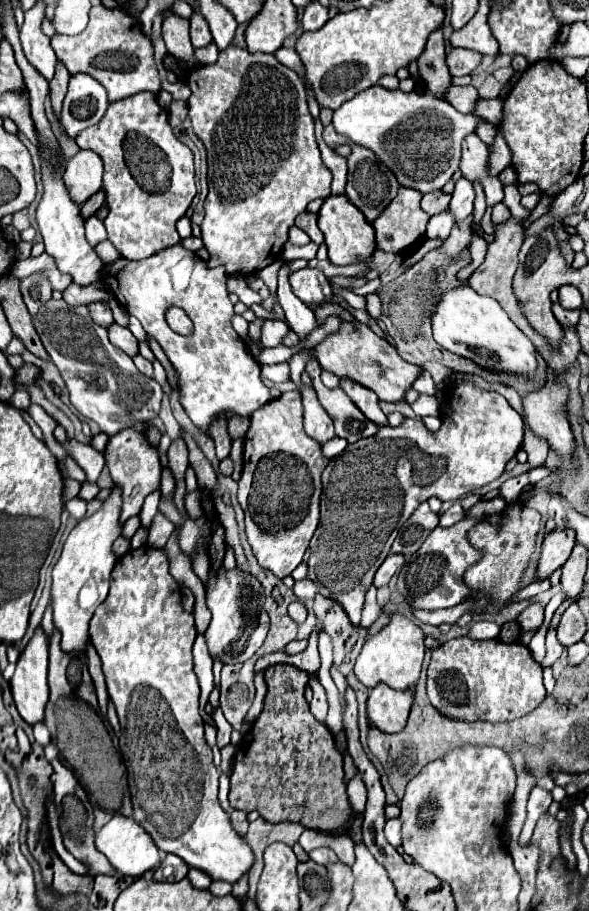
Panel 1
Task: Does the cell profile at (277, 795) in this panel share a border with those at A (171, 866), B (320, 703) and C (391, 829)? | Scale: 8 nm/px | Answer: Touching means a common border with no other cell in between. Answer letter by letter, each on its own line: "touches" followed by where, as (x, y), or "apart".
A: apart
B: touches (313, 715)
C: apart

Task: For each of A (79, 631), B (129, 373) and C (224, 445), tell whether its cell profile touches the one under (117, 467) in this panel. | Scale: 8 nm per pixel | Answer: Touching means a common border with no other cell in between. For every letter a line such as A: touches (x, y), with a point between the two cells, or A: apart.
A: touches (121, 500)
B: touches (123, 428)
C: apart

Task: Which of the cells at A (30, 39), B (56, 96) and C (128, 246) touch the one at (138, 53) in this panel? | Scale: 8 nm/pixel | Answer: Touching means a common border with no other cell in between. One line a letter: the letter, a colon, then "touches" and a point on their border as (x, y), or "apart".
A: touches (53, 50)
B: touches (65, 67)
C: touches (133, 94)

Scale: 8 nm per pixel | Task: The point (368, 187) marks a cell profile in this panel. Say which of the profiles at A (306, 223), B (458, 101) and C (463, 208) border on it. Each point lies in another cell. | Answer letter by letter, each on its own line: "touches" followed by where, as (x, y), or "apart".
A: apart
B: apart
C: apart

